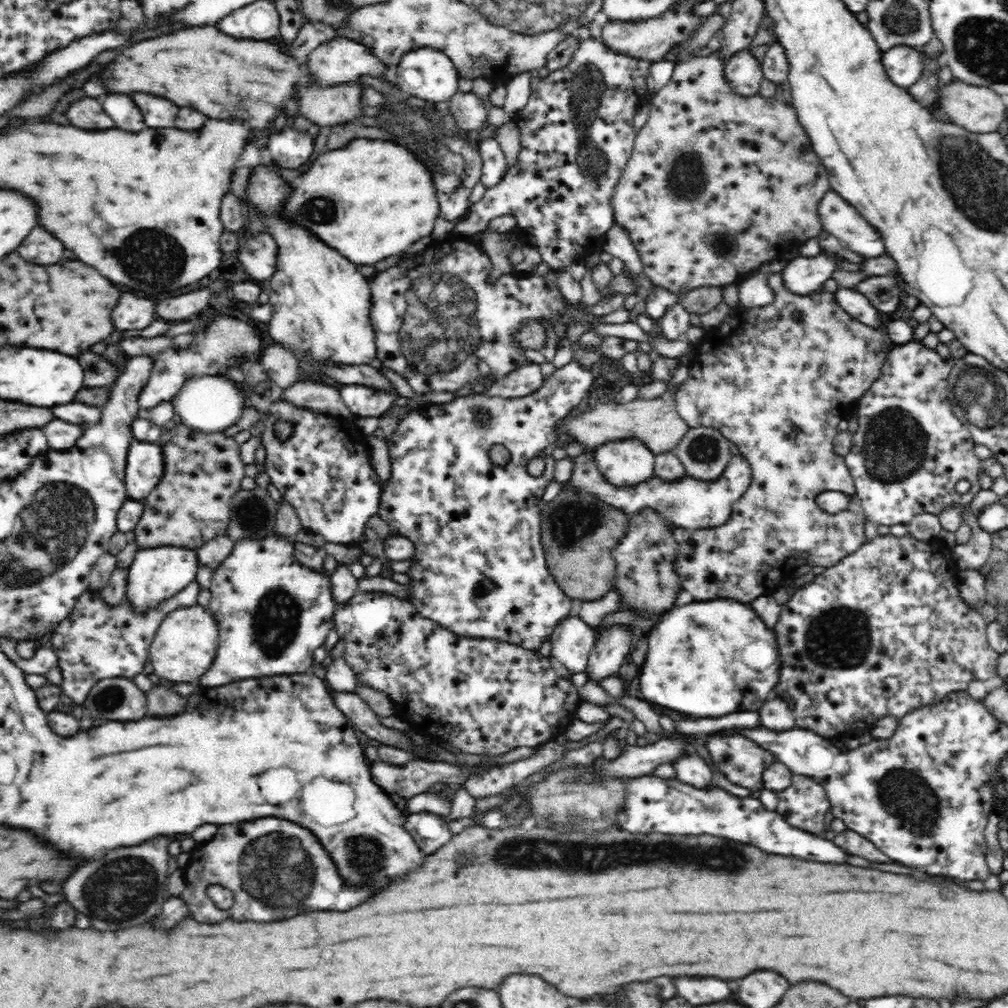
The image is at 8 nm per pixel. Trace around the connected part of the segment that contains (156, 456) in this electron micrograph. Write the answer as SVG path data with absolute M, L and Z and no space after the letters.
M134 439L125 466L125 492L128 498L143 501L160 482L164 465L162 449L156 442Z

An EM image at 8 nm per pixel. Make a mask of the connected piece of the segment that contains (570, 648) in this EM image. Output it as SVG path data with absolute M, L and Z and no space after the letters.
M576 613L562 619L551 634L552 656L573 674L585 672L596 644L596 632Z

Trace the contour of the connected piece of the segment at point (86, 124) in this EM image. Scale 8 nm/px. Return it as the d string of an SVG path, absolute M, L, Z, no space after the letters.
M82 98L82 100L74 102L68 108L66 116L70 118L70 122L74 126L84 128L84 130L88 130L88 128L92 128L92 130L96 130L96 128L114 128L112 118L106 116L106 112L102 110L102 104L94 98Z

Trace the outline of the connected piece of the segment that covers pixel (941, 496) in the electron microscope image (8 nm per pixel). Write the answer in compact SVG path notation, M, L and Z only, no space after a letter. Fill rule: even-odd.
M918 340L910 341L903 345L893 345L885 358L885 363L881 368L881 375L874 381L874 384L868 389L868 392L860 398L856 406L853 414L858 419L858 430L851 436L852 448L850 448L850 452L845 457L845 465L848 467L850 476L854 481L857 496L860 499L867 521L872 522L876 526L884 525L890 527L896 524L908 525L914 516L922 513L937 515L942 508L952 506L952 504L969 505L976 494L981 491L980 483L978 483L978 472L983 468L982 461L974 454L976 444L972 440L971 433L962 421L955 416L950 402L949 374L953 369L953 359L952 356L942 358L935 349L926 347L924 343ZM960 480L967 480L971 484L970 490L966 494L958 494L956 491L956 484Z

